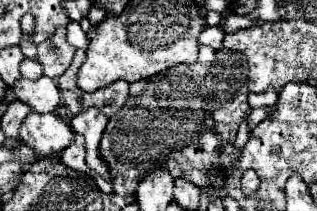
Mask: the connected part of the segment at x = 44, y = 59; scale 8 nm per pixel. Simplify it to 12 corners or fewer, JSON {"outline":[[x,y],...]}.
{"outline":[[66,32],[38,44],[44,76],[58,78],[70,66],[76,48]]}

